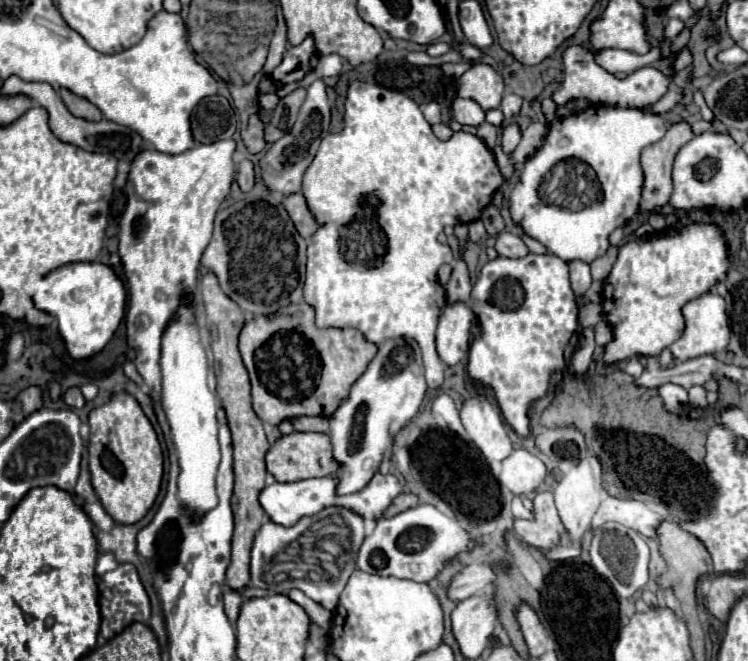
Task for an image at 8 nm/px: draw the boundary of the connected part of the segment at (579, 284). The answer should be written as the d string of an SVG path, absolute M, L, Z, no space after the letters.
M570 260L568 270L570 270L570 282L572 282L574 294L584 294L592 284L590 266L582 260Z

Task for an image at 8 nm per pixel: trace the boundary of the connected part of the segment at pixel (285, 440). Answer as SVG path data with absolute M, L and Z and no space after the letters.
M292 432L292 434L280 436L266 454L266 466L268 466L268 472L278 482L330 476L332 472L340 468L340 464L332 456L332 444L330 444L328 434L304 434L304 432Z

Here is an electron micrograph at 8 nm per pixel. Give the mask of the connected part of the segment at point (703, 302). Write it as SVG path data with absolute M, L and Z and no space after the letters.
M708 292L704 296L700 296L698 300L688 302L682 308L682 314L686 318L686 330L682 334L680 340L676 340L670 346L670 352L674 356L676 362L684 362L696 356L704 356L704 354L716 354L720 350L724 350L728 346L730 340L730 324L728 324L728 316L726 316L726 306L724 306L724 298L718 296L716 292Z

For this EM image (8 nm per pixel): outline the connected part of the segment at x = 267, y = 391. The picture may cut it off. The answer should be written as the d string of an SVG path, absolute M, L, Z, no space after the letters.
M306 302L290 304L270 316L256 316L242 326L238 348L252 382L252 406L262 422L280 424L296 416L330 418L338 406L348 398L352 384L362 376L378 346L368 342L356 328L316 328L314 308Z

